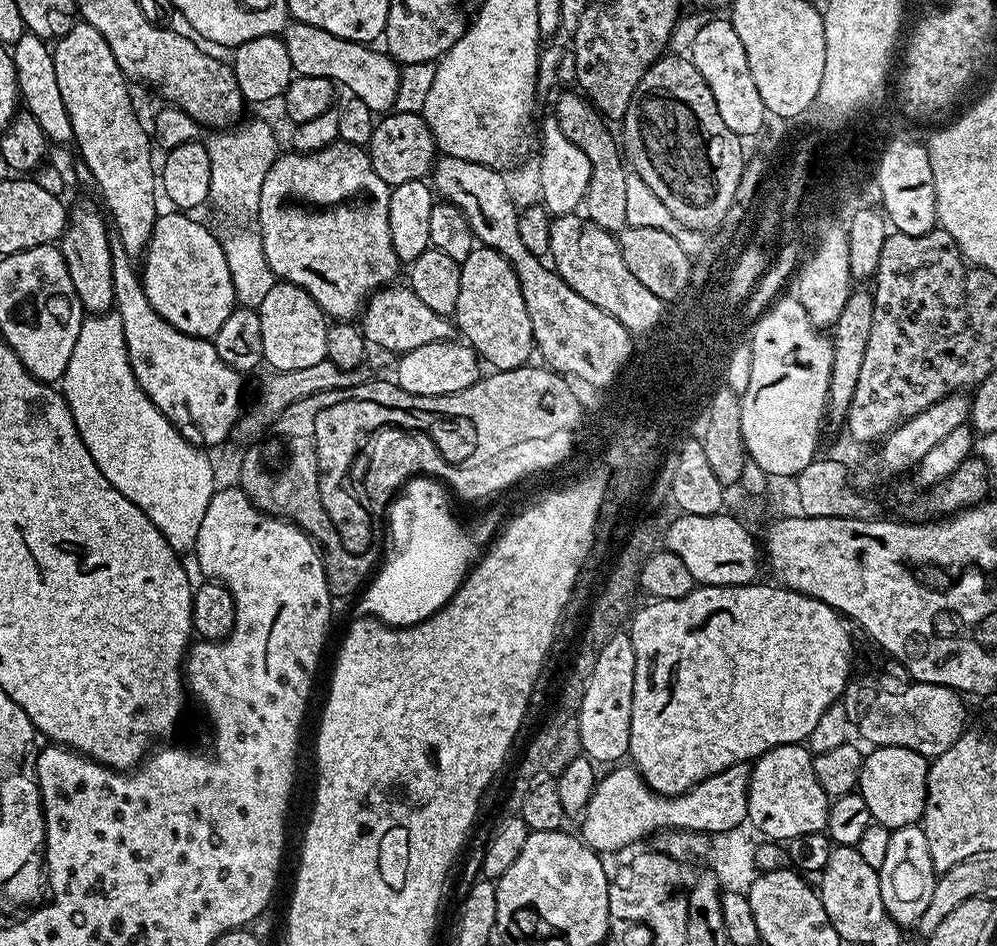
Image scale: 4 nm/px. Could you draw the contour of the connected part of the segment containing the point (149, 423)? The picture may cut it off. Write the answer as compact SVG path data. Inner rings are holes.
M114 310L85 317L80 324L78 341L74 344L70 363L64 371L62 395L68 403L78 434L86 450L90 450L90 458L94 458L98 470L102 470L113 488L117 488L122 495L130 498L130 502L134 502L134 506L142 509L176 553L191 553L196 546L198 526L202 526L202 517L206 514L206 506L210 506L213 494L213 489L200 484L196 476L208 476L212 468L207 458L184 437L187 435L175 428L162 414L162 410L150 402L142 386L138 386L138 378L134 378L126 350L121 316Z

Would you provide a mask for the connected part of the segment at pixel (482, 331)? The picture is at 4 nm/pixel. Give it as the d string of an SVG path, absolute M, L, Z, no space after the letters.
M476 246L470 258L460 266L460 273L462 283L454 313L459 335L489 369L505 372L525 367L531 361L528 359L534 356L532 327L530 314L526 314L526 302L522 302L522 286L518 286L510 262L506 262L498 250Z

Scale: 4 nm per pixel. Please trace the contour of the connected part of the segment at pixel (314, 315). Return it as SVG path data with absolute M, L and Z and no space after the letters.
M278 282L258 310L262 322L262 350L264 364L269 369L285 372L286 370L303 370L305 366L315 366L318 362L327 360L326 334L328 333L329 317L302 290L293 284Z

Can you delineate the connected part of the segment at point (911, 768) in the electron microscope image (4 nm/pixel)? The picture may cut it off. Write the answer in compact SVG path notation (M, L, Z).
M902 746L873 747L860 771L859 794L866 798L875 823L888 829L920 824L926 806L926 778L930 760Z

